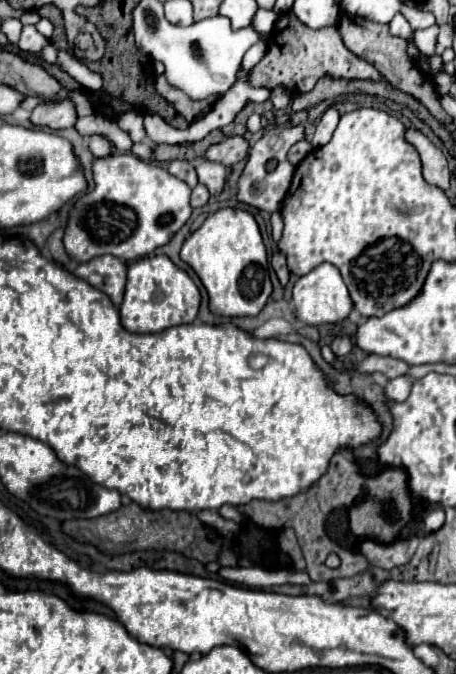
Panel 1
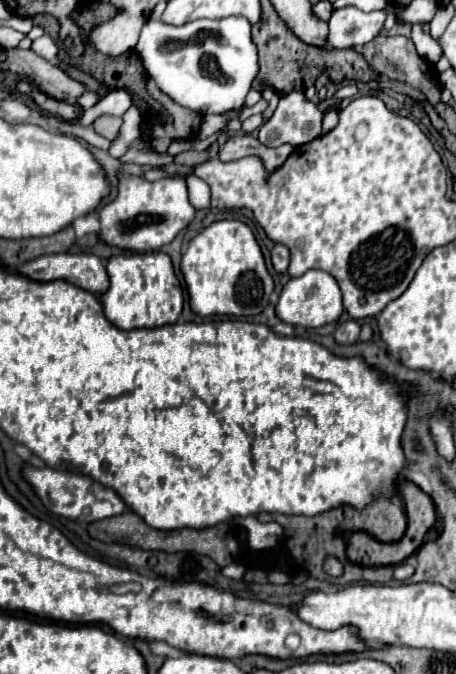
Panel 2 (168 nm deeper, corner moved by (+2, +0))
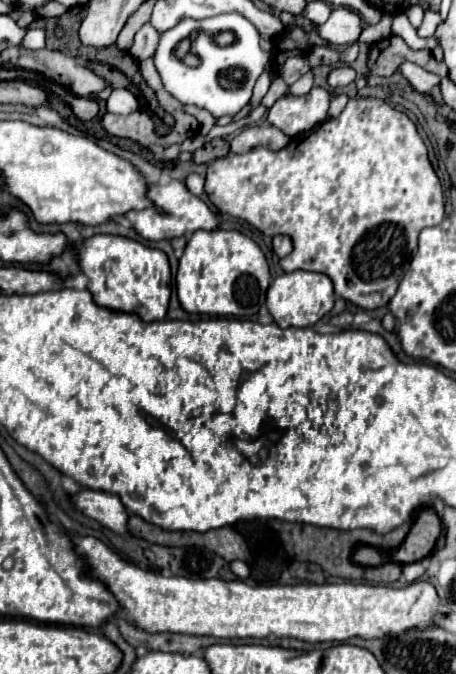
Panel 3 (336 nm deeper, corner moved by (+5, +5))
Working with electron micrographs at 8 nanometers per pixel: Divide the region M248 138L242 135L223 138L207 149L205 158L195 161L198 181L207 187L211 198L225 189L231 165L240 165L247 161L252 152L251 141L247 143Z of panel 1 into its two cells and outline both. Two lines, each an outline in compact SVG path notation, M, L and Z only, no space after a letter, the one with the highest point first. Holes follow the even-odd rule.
M242 135L223 138L221 142L207 149L205 158L214 163L221 163L228 169L231 168L231 165L243 164L252 152L251 141L247 143L248 138Z
M200 158L194 163L198 181L207 187L211 198L218 196L224 189L230 175L230 169L214 163L207 158Z

